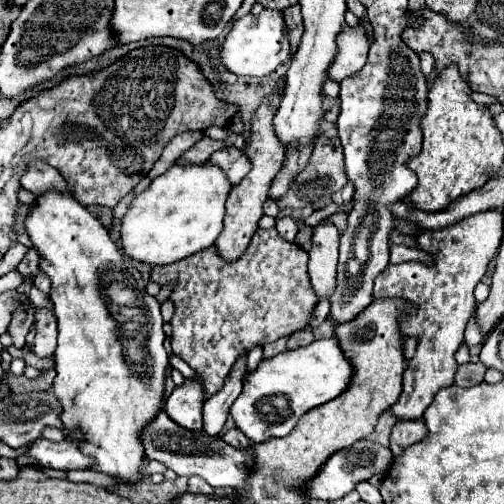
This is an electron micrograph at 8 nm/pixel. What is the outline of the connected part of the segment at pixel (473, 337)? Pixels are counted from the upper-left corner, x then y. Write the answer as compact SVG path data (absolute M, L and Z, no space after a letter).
M471 317L471 321L467 323L467 329L465 329L465 343L467 343L469 347L483 343L483 335L479 333L479 327L477 327L477 323L475 323L475 317Z

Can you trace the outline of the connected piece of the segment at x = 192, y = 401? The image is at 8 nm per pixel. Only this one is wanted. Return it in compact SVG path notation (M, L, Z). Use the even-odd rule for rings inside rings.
M199 379L185 381L181 387L175 387L165 401L165 413L183 429L199 431L203 427L203 399L205 395Z

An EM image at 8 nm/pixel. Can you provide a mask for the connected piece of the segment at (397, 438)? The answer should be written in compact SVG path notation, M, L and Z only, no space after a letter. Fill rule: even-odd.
M425 419L397 421L393 425L393 431L391 431L391 451L395 451L395 457L397 457L409 445L415 445L421 439L425 439L427 433L429 431L427 431L427 425L425 425Z

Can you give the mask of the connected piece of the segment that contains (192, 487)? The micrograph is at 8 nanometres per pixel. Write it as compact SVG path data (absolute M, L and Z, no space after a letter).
M189 477L189 491L191 491L191 493L211 495L211 493L213 493L213 487L211 487L205 479L199 479L199 477Z

